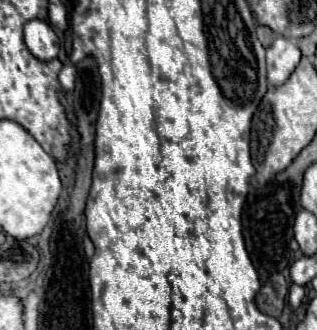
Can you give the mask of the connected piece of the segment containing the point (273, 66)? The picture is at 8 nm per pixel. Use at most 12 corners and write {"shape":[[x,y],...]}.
{"shape":[[277,37],[267,49],[267,81],[281,85],[293,73],[301,51]]}

